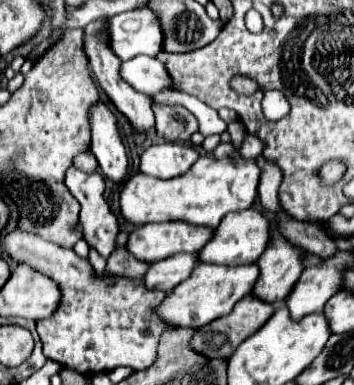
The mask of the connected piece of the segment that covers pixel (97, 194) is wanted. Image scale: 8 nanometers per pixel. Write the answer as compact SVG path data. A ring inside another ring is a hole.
M68 168L65 178L65 184L68 190L74 194L74 198L80 202L82 210L80 210L80 224L84 228L84 240L88 242L90 248L94 248L100 256L108 258L110 252L114 250L114 238L118 234L118 220L112 214L106 198L104 198L104 178L100 172L80 172L78 168Z

